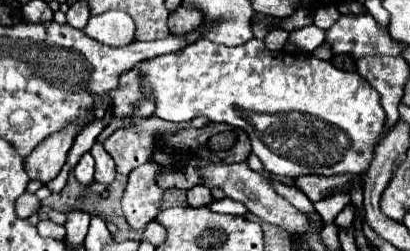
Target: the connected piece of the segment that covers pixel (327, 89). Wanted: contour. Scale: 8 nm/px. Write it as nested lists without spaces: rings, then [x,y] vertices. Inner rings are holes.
[[[200,39],[176,53],[168,53],[168,55],[160,55],[160,57],[152,57],[152,59],[144,59],[142,63],[136,65],[138,67],[138,81],[140,81],[140,89],[144,93],[144,97],[148,97],[154,105],[156,105],[156,117],[160,119],[168,119],[168,121],[190,121],[194,117],[208,117],[210,121],[216,123],[228,123],[234,127],[242,127],[250,141],[252,141],[252,153],[258,155],[258,159],[262,161],[264,169],[274,173],[274,175],[284,175],[284,177],[298,177],[298,175],[342,175],[342,173],[364,173],[370,167],[372,161],[372,153],[374,153],[374,145],[380,139],[382,131],[384,131],[384,123],[386,123],[386,115],[384,109],[380,105],[380,97],[378,93],[368,85],[368,81],[364,81],[364,77],[360,77],[358,73],[350,73],[350,71],[342,71],[338,67],[334,67],[330,61],[320,61],[312,55],[298,55],[298,53],[290,53],[290,51],[270,51],[266,49],[264,41],[252,39],[240,47],[224,47],[206,39]]]

